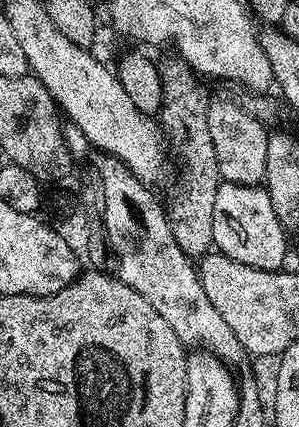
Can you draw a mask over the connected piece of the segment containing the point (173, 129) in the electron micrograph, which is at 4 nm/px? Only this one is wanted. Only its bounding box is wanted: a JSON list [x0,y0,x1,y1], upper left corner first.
[158,57,222,257]

